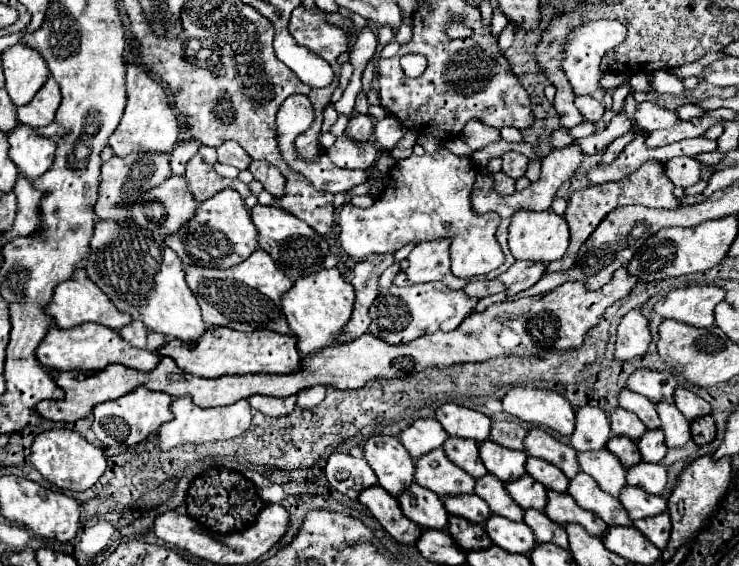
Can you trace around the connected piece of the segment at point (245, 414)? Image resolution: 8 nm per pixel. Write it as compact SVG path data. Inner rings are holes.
M176 398L170 410L174 412L174 420L162 424L158 430L158 442L162 452L168 452L180 444L206 444L206 442L238 438L250 428L252 422L248 400L238 400L232 406L220 406L220 408L198 408L190 398Z

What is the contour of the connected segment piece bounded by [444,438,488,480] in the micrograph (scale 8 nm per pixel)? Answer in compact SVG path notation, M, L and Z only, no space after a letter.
M448 438L444 442L444 452L456 466L460 466L464 472L468 472L476 480L480 480L482 476L488 474L478 456L478 444L474 440Z

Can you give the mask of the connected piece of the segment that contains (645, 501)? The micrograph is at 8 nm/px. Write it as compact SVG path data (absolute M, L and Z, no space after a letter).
M626 486L618 500L628 510L632 520L642 520L642 518L650 518L650 516L658 516L662 512L668 512L664 498L650 496L634 486Z

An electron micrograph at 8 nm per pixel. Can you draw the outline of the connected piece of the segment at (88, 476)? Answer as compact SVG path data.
M50 430L38 434L32 444L30 462L42 474L42 478L46 478L50 484L62 490L88 490L106 472L106 458L102 448L96 448L94 444L86 442L80 434L70 430Z

